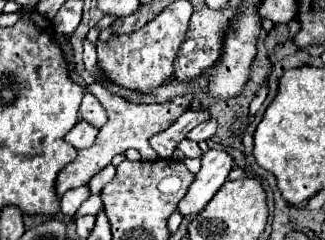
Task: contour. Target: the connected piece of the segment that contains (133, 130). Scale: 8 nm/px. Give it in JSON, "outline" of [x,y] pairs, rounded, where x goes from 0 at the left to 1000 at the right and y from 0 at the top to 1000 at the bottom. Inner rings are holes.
{"outline":[[[277,354],[271,363],[295,404],[302,421],[320,438],[320,454],[332,463],[332,504],[326,521],[308,538],[302,571],[295,571],[295,596],[271,621],[246,621],[240,629],[240,654],[228,671],[215,671],[185,721],[178,721],[178,746],[172,746],[172,804],[178,821],[191,821],[203,796],[215,788],[234,788],[246,771],[265,771],[295,721],[308,721],[338,671],[351,646],[369,646],[369,638],[388,638],[394,621],[418,621],[431,629],[437,646],[437,671],[474,671],[486,663],[474,646],[474,621],[462,613],[462,571],[468,563],[486,563],[498,554],[505,538],[517,538],[566,463],[578,463],[591,446],[591,396],[548,396],[511,429],[468,429],[468,438],[412,438],[412,429],[394,429],[382,421],[375,404],[357,404],[345,396],[338,379],[326,379],[314,354]]]}

